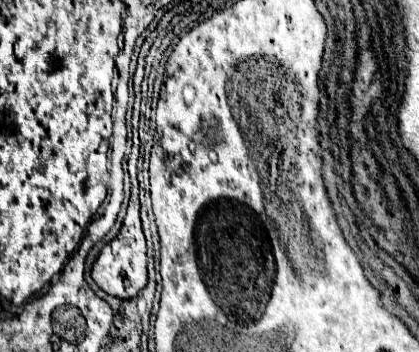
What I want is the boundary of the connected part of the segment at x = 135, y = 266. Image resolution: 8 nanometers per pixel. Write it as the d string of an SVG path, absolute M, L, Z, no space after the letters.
M148 36L143 43L137 61L135 73L132 77L135 99L132 110L132 150L127 161L127 170L131 179L130 203L128 203L128 211L122 223L120 233L102 247L94 267L92 267L92 279L96 281L96 285L106 291L108 295L120 297L120 299L132 299L136 297L148 283L146 277L146 239L142 233L142 225L140 225L140 203L139 203L139 183L137 180L137 163L140 156L140 139L139 139L139 121L140 121L140 105L141 105L141 84L144 78L145 59L152 46L154 39Z

